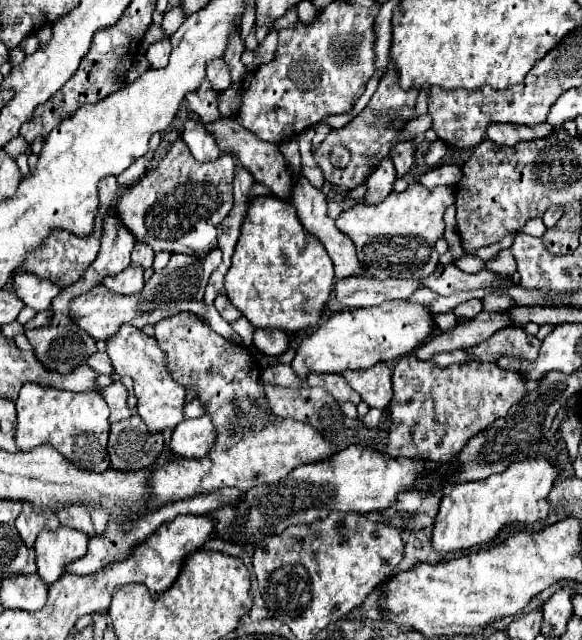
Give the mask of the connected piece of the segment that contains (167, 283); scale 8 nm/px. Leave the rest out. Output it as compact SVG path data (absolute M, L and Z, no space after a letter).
M214 249L212 253L208 253L208 257L200 259L196 265L196 271L186 271L186 257L184 255L172 255L170 263L156 271L150 281L144 283L144 289L140 291L140 295L132 295L132 297L120 297L114 293L108 293L102 285L98 285L96 289L92 289L92 293L86 293L84 297L78 297L76 303L72 303L72 317L76 317L76 321L80 321L80 327L84 331L88 331L92 337L96 339L110 339L116 335L116 331L120 329L120 325L130 323L138 329L142 329L144 325L156 325L160 319L170 317L172 313L180 313L180 311L188 311L188 313L196 313L198 317L204 317L204 321L208 321L208 325L212 325L212 329L220 335L224 335L228 341L238 343L244 347L244 341L240 339L240 335L230 327L228 321L224 321L216 309L206 307L202 301L204 295L204 285L208 283L210 273L222 263L222 253L220 249Z

